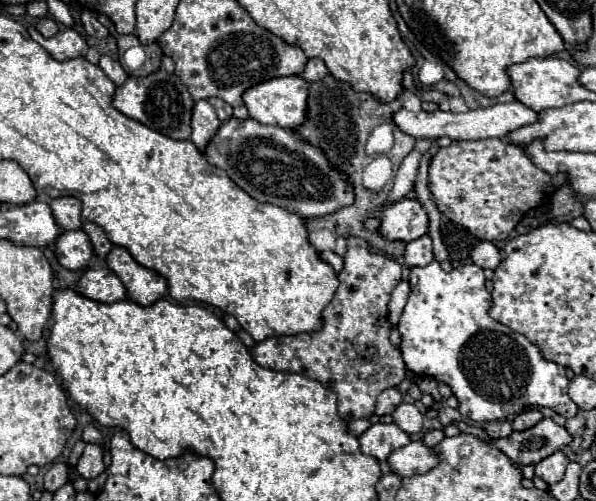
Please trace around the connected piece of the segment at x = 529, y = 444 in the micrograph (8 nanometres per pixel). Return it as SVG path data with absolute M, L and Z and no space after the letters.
M543 418L531 430L513 432L509 438L501 438L501 440L489 440L489 436L483 430L479 430L477 436L487 442L493 442L517 466L539 464L543 458L559 452L563 446L571 444L573 440L567 428L559 426L551 418Z

